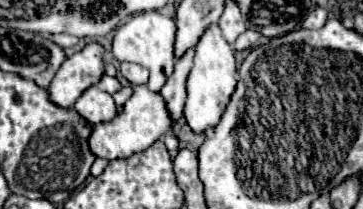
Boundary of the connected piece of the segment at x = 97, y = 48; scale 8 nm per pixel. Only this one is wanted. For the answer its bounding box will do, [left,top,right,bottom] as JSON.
[48,43,106,107]

